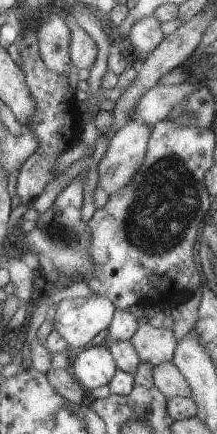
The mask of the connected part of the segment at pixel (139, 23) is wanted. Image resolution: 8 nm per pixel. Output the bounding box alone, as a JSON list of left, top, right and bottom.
[128,16,163,58]

